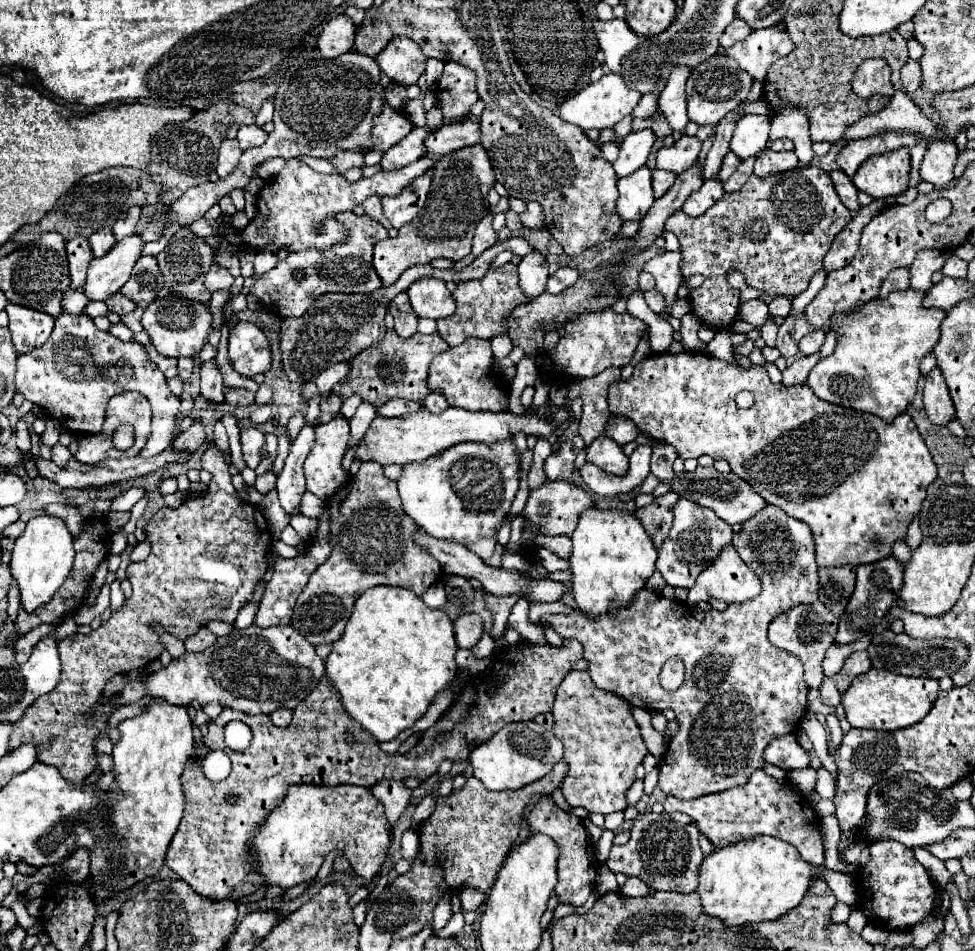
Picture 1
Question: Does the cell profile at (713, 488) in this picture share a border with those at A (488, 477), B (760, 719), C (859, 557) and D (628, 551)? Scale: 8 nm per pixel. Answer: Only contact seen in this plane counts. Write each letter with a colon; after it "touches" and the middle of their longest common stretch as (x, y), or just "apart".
A: apart
B: touches (754, 515)
C: touches (750, 486)
D: apart

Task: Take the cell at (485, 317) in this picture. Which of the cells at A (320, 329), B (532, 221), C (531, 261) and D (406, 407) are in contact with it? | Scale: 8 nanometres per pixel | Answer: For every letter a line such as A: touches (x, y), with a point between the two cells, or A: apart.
A: touches (474, 279)
B: apart
C: touches (519, 286)
D: apart

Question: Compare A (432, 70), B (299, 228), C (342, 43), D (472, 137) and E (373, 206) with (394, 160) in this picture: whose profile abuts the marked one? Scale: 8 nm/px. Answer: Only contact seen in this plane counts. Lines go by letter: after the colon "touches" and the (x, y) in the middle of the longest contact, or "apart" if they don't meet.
A: apart
B: touches (404, 165)
C: apart
D: touches (423, 142)
E: apart

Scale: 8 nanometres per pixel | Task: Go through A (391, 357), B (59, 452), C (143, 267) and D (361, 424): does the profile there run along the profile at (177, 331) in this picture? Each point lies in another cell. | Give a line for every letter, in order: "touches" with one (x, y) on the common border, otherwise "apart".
A: apart
B: apart
C: touches (151, 302)
D: apart

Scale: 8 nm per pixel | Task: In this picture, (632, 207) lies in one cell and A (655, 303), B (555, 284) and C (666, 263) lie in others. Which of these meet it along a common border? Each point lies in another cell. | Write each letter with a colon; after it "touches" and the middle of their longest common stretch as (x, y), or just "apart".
A: apart
B: apart
C: apart

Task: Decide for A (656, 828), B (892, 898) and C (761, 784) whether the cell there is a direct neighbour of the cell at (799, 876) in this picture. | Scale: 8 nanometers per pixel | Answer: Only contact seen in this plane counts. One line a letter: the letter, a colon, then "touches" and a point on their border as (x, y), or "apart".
A: touches (699, 873)
B: touches (857, 892)
C: touches (776, 838)

